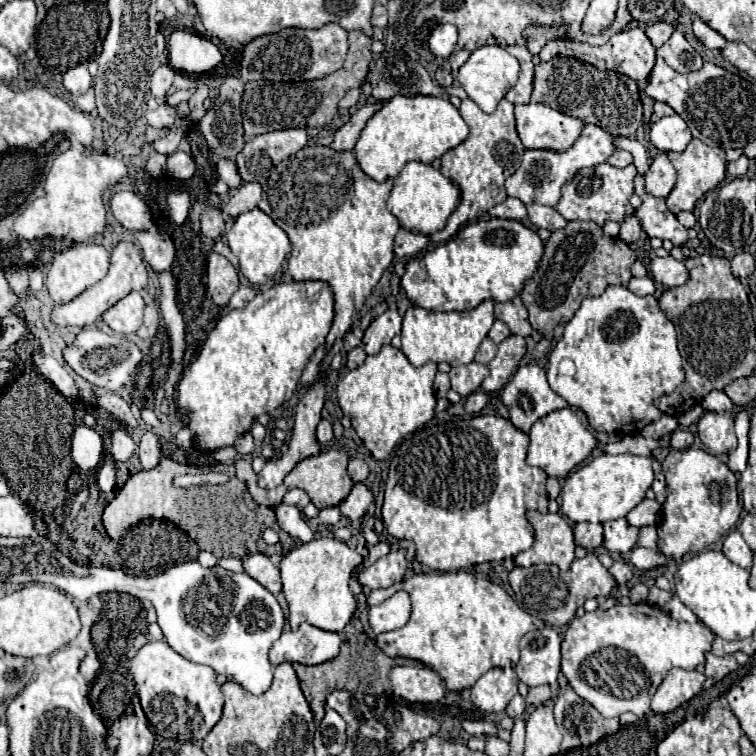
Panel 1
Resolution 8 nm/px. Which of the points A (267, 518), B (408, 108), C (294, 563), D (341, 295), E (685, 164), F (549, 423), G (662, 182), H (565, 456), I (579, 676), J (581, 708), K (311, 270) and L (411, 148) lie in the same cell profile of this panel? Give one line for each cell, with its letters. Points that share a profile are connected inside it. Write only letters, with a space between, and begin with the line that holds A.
A
B L
C
D K
E
F H
G
I
J

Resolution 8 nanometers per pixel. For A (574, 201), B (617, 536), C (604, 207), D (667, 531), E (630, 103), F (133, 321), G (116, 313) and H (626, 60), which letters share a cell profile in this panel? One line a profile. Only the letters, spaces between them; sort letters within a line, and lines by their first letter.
A C
B
D
E
F G
H

